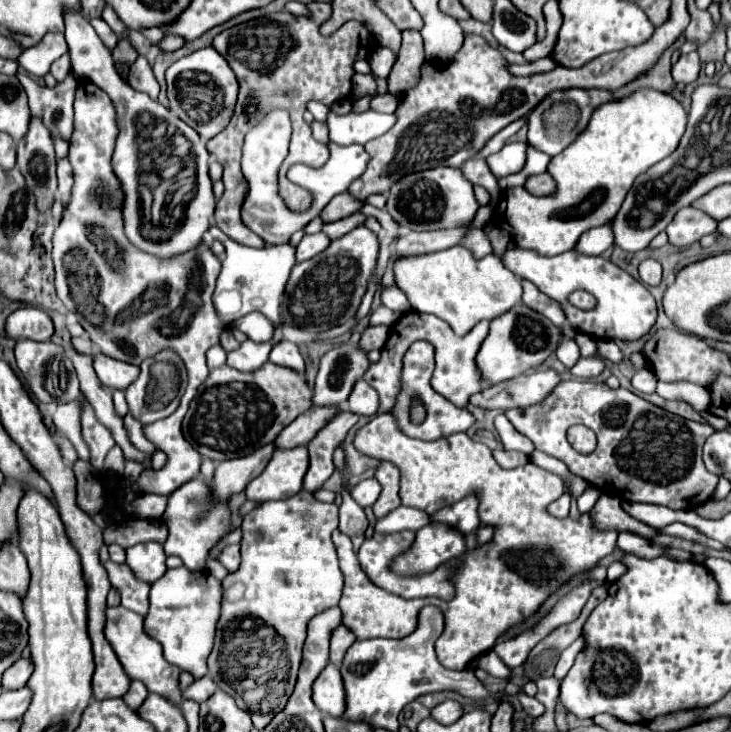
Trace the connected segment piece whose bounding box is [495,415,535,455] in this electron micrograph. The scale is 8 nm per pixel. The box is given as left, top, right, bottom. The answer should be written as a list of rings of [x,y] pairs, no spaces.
[[[497,415],[497,419],[495,419],[495,429],[497,429],[499,439],[501,439],[501,443],[503,443],[505,449],[521,451],[521,453],[525,453],[525,455],[531,455],[531,451],[535,449],[533,443],[531,443],[525,435],[521,435],[521,433],[509,423],[509,419],[507,419],[505,415]]]

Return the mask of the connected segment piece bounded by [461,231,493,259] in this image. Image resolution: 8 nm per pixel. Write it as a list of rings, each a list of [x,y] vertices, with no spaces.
[[[473,231],[473,235],[467,235],[463,241],[461,241],[463,247],[469,247],[473,251],[473,255],[477,255],[479,259],[493,253],[491,245],[489,245],[489,239],[485,237],[483,231]]]

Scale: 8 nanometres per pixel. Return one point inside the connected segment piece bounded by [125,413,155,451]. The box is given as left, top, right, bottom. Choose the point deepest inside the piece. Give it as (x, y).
(135, 429)

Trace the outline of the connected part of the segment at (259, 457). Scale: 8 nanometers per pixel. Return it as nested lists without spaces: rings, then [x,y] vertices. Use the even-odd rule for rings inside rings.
[[[269,443],[259,451],[253,451],[253,455],[219,463],[215,469],[215,479],[211,481],[215,497],[229,499],[233,493],[243,491],[249,481],[253,481],[257,475],[263,473],[275,449],[277,449],[275,443]]]

